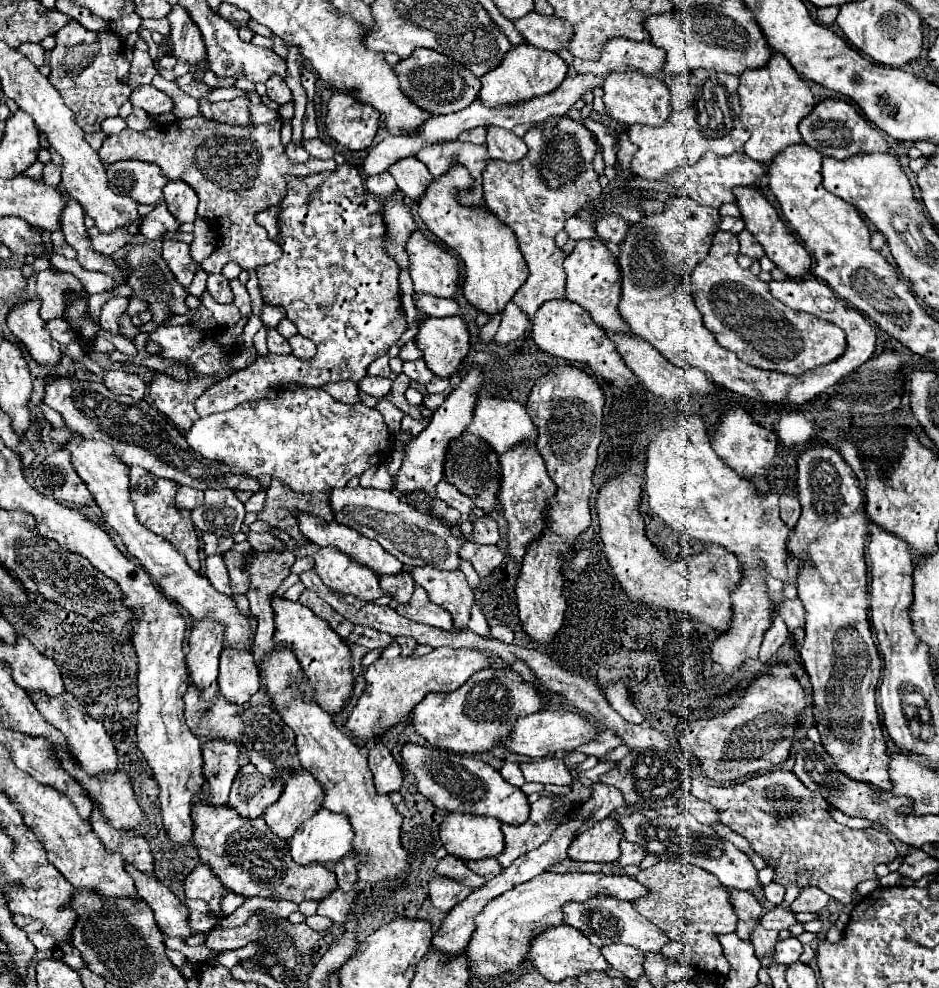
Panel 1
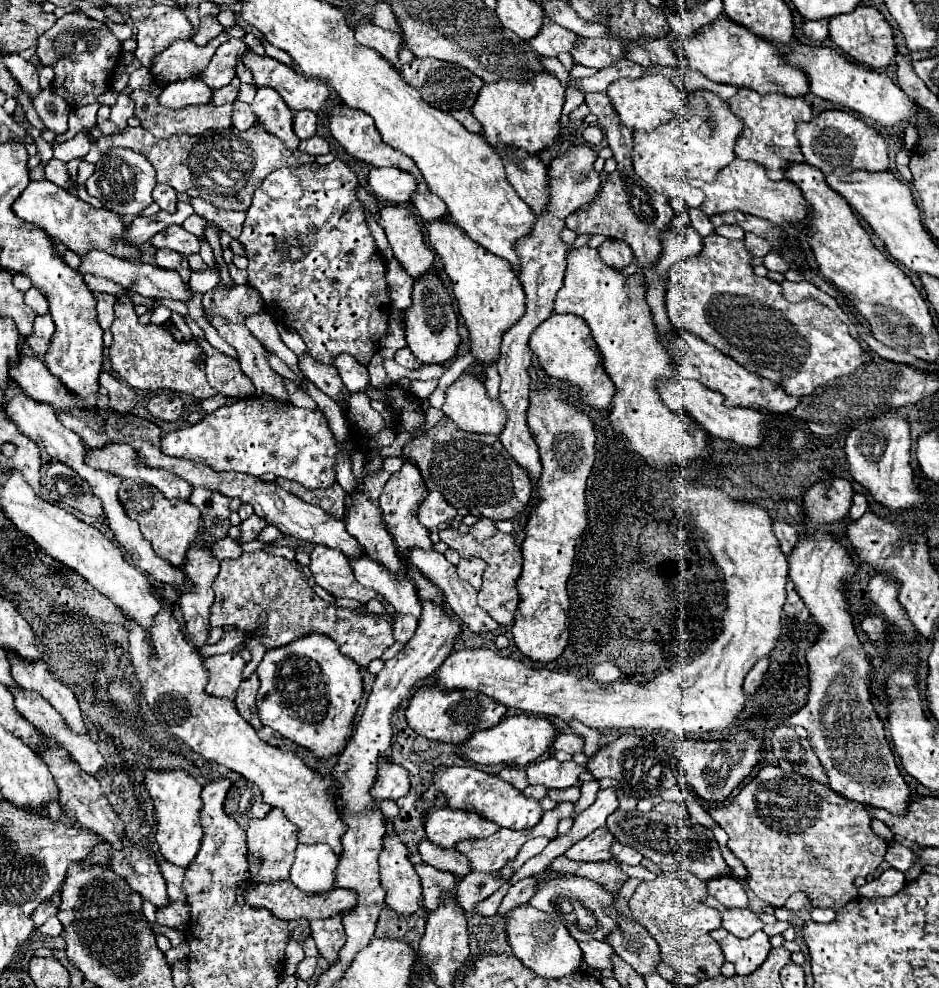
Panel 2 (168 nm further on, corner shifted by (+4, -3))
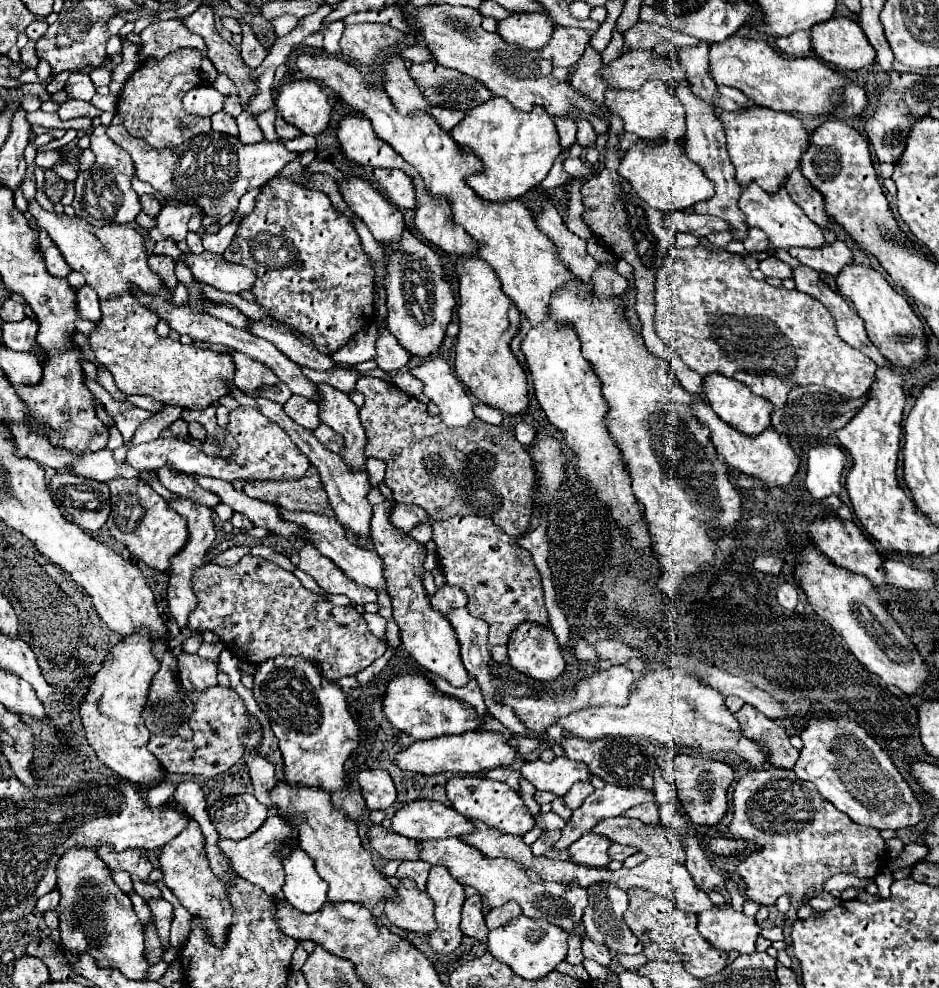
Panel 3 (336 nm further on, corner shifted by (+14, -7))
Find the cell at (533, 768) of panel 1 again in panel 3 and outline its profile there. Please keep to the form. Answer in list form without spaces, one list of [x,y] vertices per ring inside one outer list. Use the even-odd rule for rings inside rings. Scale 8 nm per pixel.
[[[558,756],[552,762],[526,762],[520,772],[528,782],[536,786],[536,790],[548,790],[556,796],[564,796],[574,782],[590,780],[592,776],[586,764],[578,764],[566,756]]]

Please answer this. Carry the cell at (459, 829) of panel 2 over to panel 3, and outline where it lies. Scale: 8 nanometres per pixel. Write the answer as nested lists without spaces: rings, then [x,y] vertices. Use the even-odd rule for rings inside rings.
[[[414,800],[404,804],[392,818],[392,830],[412,840],[438,840],[462,836],[474,826],[454,808],[432,800]]]

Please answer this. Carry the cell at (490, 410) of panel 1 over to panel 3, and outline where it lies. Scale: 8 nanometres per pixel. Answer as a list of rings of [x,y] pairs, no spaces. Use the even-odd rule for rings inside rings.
[[[432,356],[430,360],[424,360],[422,366],[412,368],[410,374],[424,384],[422,392],[440,408],[446,426],[468,426],[472,422],[472,402],[460,378],[452,374],[448,360]]]

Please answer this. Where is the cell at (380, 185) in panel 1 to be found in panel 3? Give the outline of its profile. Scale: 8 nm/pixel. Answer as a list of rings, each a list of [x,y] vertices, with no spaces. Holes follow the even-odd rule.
[[[374,170],[374,178],[378,180],[382,192],[390,198],[392,204],[400,208],[414,208],[416,206],[416,190],[412,178],[400,170]]]

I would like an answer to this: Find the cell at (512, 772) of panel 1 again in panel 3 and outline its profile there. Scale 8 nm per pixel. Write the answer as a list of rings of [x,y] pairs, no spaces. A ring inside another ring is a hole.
[[[494,768],[494,770],[488,770],[486,776],[492,778],[492,780],[498,780],[498,782],[504,782],[504,784],[510,786],[512,790],[518,790],[518,778],[520,778],[520,772],[512,770],[512,768]]]

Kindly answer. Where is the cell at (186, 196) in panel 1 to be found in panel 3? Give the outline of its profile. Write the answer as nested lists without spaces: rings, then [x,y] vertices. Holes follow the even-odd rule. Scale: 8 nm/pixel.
[[[140,196],[140,204],[142,204],[142,212],[146,212],[148,216],[158,216],[160,212],[160,202],[154,196]]]

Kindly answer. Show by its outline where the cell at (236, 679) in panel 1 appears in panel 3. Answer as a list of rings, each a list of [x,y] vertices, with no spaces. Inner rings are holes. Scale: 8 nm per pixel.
[[[186,652],[178,656],[178,680],[184,690],[204,690],[216,686],[218,684],[216,674],[218,674],[218,664],[212,660]]]

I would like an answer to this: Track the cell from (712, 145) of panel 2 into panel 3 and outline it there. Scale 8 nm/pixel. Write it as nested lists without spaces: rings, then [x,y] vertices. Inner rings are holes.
[[[640,142],[632,146],[618,166],[618,174],[630,182],[634,192],[652,208],[672,214],[678,210],[692,208],[696,202],[712,198],[712,184],[704,176],[704,172],[688,160],[684,148],[678,142],[654,142],[648,146]]]

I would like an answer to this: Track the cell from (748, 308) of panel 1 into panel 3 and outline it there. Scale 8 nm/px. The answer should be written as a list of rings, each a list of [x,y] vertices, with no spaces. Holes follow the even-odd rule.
[[[672,248],[660,270],[656,272],[656,330],[660,338],[678,352],[682,362],[698,372],[702,378],[708,374],[724,374],[746,384],[754,394],[766,398],[774,408],[786,404],[786,394],[794,386],[820,384],[828,386],[844,400],[856,400],[864,396],[874,382],[876,364],[856,348],[848,346],[836,332],[832,314],[816,298],[788,290],[784,286],[770,286],[766,280],[754,280],[744,266],[742,256],[726,250],[696,248]]]

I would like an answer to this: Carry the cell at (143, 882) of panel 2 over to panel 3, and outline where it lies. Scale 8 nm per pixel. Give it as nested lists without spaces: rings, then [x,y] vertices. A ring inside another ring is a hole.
[[[98,848],[100,858],[104,860],[104,864],[116,872],[116,870],[126,870],[130,874],[140,876],[144,882],[150,882],[148,876],[154,870],[150,860],[146,858],[144,850],[140,848],[128,848],[124,852],[112,852],[112,848]]]

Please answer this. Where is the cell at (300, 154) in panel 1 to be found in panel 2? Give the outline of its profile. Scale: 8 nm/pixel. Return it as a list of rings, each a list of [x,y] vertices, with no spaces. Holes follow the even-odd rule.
[[[258,88],[254,102],[250,104],[252,112],[258,116],[258,122],[272,134],[276,134],[286,148],[296,150],[300,140],[294,134],[294,114],[286,108],[286,102],[274,88]]]

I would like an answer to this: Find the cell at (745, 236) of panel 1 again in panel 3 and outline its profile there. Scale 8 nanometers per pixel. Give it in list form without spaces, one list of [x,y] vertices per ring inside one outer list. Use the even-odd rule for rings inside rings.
[[[750,228],[748,238],[744,240],[744,246],[750,252],[764,252],[768,248],[768,236],[764,236],[764,232],[760,228]]]

